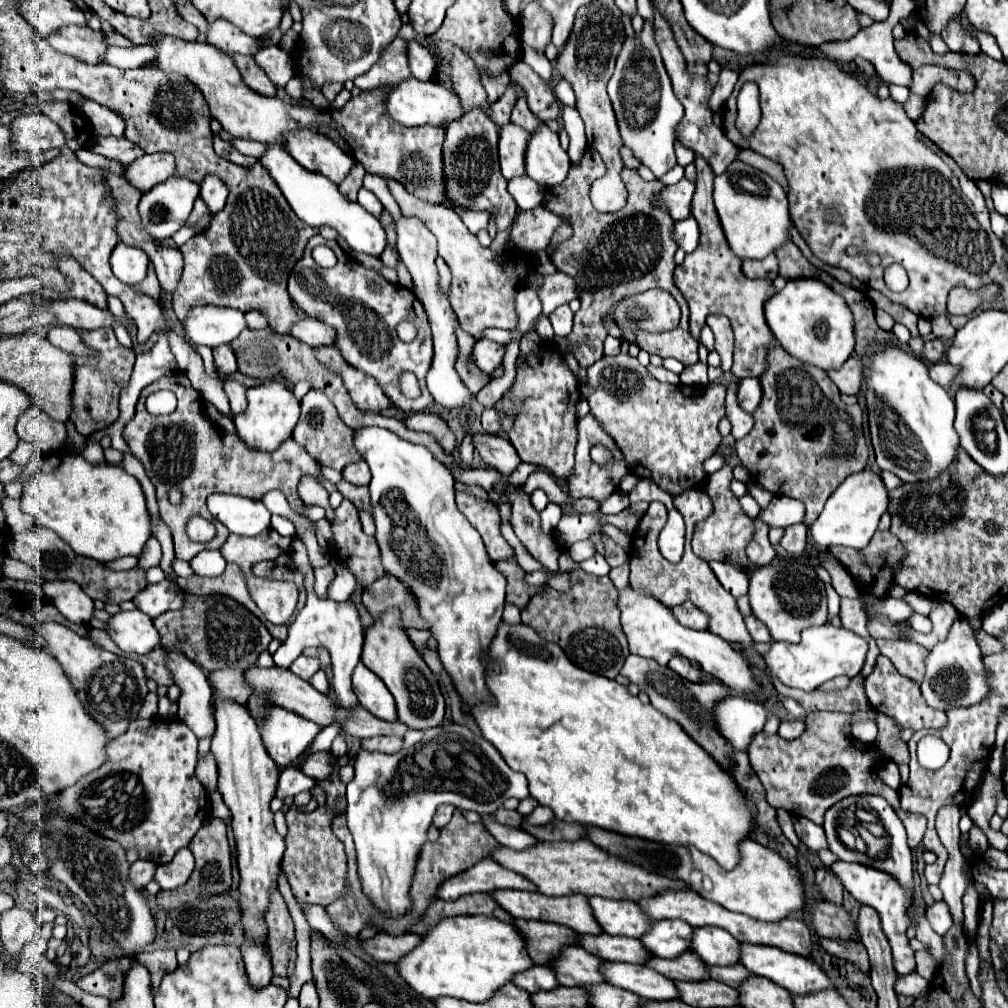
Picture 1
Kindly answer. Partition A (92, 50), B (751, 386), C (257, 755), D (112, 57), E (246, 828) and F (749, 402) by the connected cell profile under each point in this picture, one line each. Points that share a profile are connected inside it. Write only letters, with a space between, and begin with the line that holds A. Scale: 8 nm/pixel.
A
B F
C E
D

